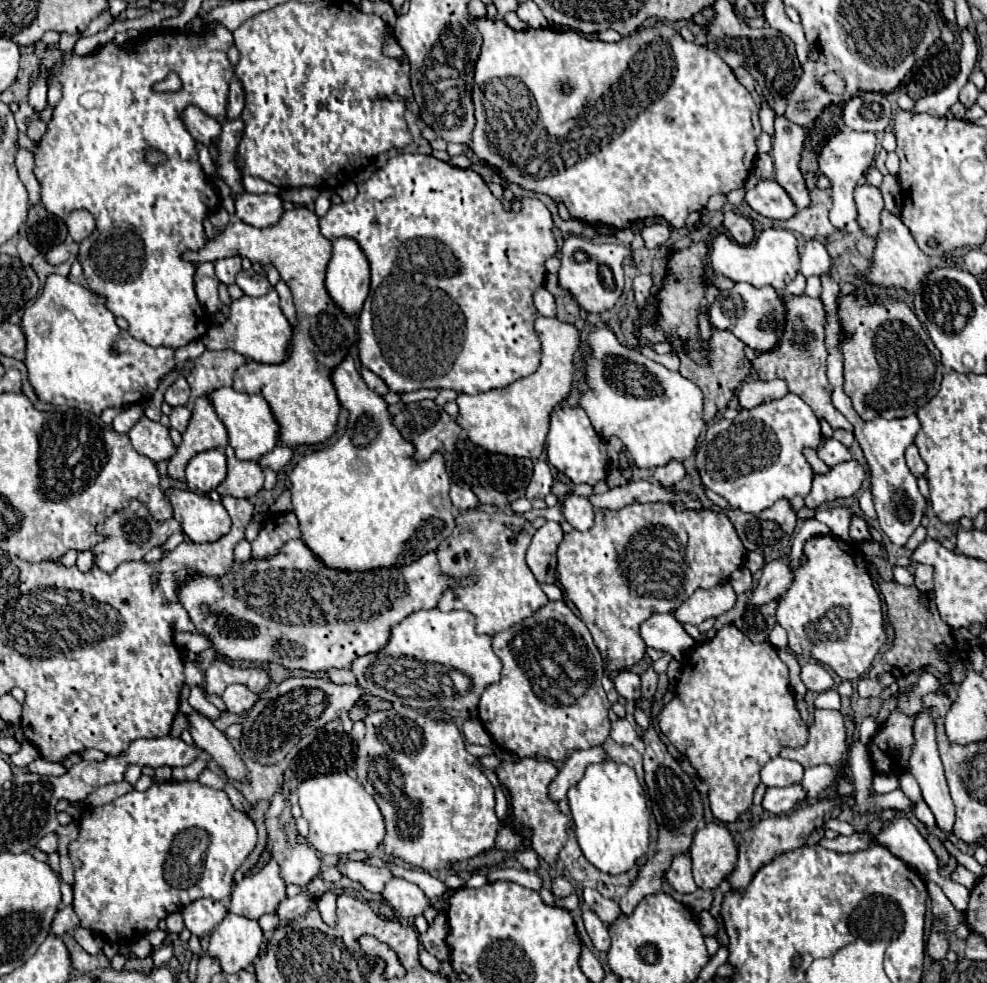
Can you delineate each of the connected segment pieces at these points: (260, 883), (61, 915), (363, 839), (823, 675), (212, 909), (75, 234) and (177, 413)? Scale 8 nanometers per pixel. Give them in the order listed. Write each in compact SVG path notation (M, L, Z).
M271 858L259 874L247 876L235 884L229 912L259 920L263 914L273 914L285 898L285 884L279 876L279 864Z
M63 906L57 914L55 920L51 924L51 934L53 936L63 936L67 930L73 930L75 926L79 926L79 918L73 912L73 906Z
M347 772L309 778L297 788L297 796L303 818L309 822L307 840L319 852L343 856L363 850L367 854L373 854L381 846L385 836L383 814L375 800L365 792L365 788Z
M807 662L803 668L801 668L801 680L803 684L807 686L807 690L813 690L813 692L825 692L829 688L833 688L833 678L829 676L829 672L817 664L817 662Z
M195 900L187 908L181 910L183 924L191 934L197 934L199 938L209 934L221 920L227 916L227 908L221 902L215 900Z
M75 210L67 218L67 228L69 228L71 238L79 244L87 236L91 236L91 232L95 230L95 220L87 210Z
M185 406L173 408L173 410L171 410L171 414L169 414L169 420L171 420L171 428L175 428L175 430L183 432L183 430L187 428L187 422L189 422L189 418L191 418L191 414L189 414L189 410L187 410Z

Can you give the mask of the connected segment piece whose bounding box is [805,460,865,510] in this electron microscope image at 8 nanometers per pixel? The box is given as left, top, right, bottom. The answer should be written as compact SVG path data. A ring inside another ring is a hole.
M855 460L831 466L829 472L813 476L813 490L805 496L805 506L815 510L821 504L831 504L835 500L849 498L861 488L863 480L865 468Z

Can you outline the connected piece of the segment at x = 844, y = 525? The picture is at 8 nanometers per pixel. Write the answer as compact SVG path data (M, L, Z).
M831 508L825 512L817 512L815 518L831 528L831 532L841 538L843 542L851 542L849 536L849 522L851 522L851 512L845 508Z

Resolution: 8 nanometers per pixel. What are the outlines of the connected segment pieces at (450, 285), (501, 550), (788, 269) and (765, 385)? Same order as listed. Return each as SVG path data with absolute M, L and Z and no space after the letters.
M397 154L387 160L383 168L379 168L371 178L367 178L363 184L359 184L359 194L351 202L333 204L329 212L319 218L321 234L327 240L337 238L351 238L359 244L363 254L369 260L371 268L371 290L363 304L363 310L359 314L357 332L359 332L359 360L365 368L369 368L373 374L385 380L391 392L411 392L419 388L451 388L455 392L465 394L479 394L493 388L503 388L523 376L529 376L537 370L539 358L541 358L541 344L537 340L537 334L533 330L533 320L537 318L537 312L533 308L533 292L543 286L545 280L545 260L557 252L555 236L553 236L553 220L551 212L535 198L521 198L523 210L519 214L505 212L501 200L497 200L489 186L483 182L479 174L473 170L461 170L453 168L447 162L441 162L433 156L423 154Z
M467 510L455 518L453 532L439 544L437 560L441 572L455 578L475 578L473 586L453 586L439 598L437 610L467 610L477 618L475 632L493 636L507 630L509 626L529 618L535 610L545 606L549 600L539 588L539 582L525 564L525 552L531 544L535 528L519 514L495 512L487 514L481 510Z
M767 228L757 234L751 244L737 244L725 232L717 232L711 242L709 262L715 274L725 276L733 282L749 282L755 288L773 286L777 292L783 292L785 286L799 272L799 256L797 256L797 240L791 232L781 228Z
M751 380L743 382L737 390L737 400L741 408L755 408L763 402L783 398L787 394L787 384L783 380L773 380L773 382L761 382L761 380Z

